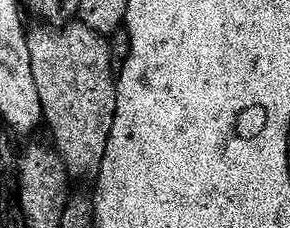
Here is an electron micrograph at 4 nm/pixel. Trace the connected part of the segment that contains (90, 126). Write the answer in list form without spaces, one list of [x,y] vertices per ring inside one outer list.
[[[70,22],[64,26],[45,26],[42,32],[28,33],[31,50],[31,78],[35,80],[35,90],[39,92],[41,115],[55,140],[54,149],[64,162],[72,179],[94,177],[101,169],[107,138],[113,127],[115,107],[115,64],[109,53],[110,41],[98,32],[93,32],[80,22]]]

